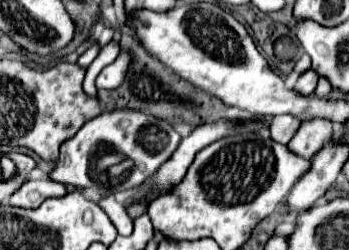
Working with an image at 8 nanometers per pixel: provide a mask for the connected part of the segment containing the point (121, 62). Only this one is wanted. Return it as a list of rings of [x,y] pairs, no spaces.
[[[121,49],[119,57],[111,65],[103,67],[103,71],[97,75],[97,81],[95,81],[97,89],[107,89],[107,91],[119,89],[125,81],[125,73],[129,73],[131,63],[133,63],[133,55],[125,49]]]

